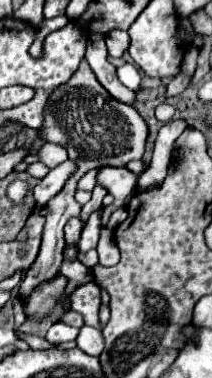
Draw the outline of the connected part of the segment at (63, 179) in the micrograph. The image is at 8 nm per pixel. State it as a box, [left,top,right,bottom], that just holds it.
[33,160,77,206]

